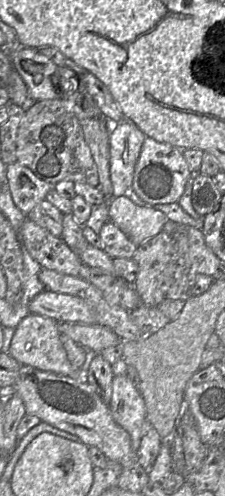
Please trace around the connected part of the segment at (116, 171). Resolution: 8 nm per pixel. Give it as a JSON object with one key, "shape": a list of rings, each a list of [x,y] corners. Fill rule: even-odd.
{"shape":[[[124,119],[111,128],[109,142],[113,196],[128,197],[140,207],[150,205],[133,189],[134,170],[146,137],[133,122]]]}

